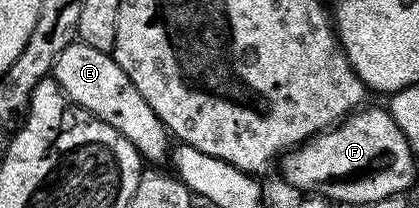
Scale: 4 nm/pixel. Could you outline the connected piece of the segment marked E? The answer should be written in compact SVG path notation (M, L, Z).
M81 42L72 43L66 47L64 54L60 54L60 58L56 58L52 78L71 104L83 108L85 112L91 112L96 118L108 122L112 130L124 134L124 138L128 138L128 142L136 146L143 161L162 162L158 160L165 156L167 159L172 148L170 133L166 131L160 118L156 118L152 106L144 102L140 90L132 86L132 78L128 78L128 74L120 70L111 53L92 50L92 46Z

